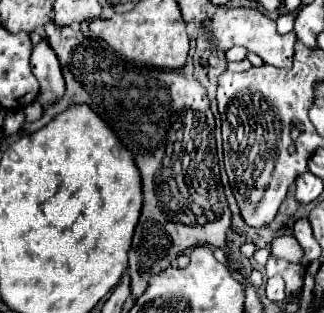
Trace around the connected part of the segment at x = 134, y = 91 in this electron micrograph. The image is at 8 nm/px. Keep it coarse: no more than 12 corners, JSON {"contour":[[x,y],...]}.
{"contour":[[43,27],[65,97],[131,149],[131,291],[231,225],[201,83]]}

